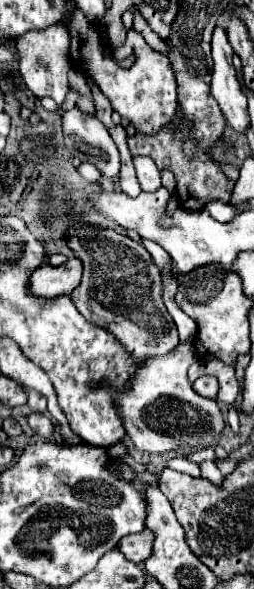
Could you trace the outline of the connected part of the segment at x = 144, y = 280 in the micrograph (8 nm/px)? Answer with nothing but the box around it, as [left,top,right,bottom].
[67,225,179,365]

